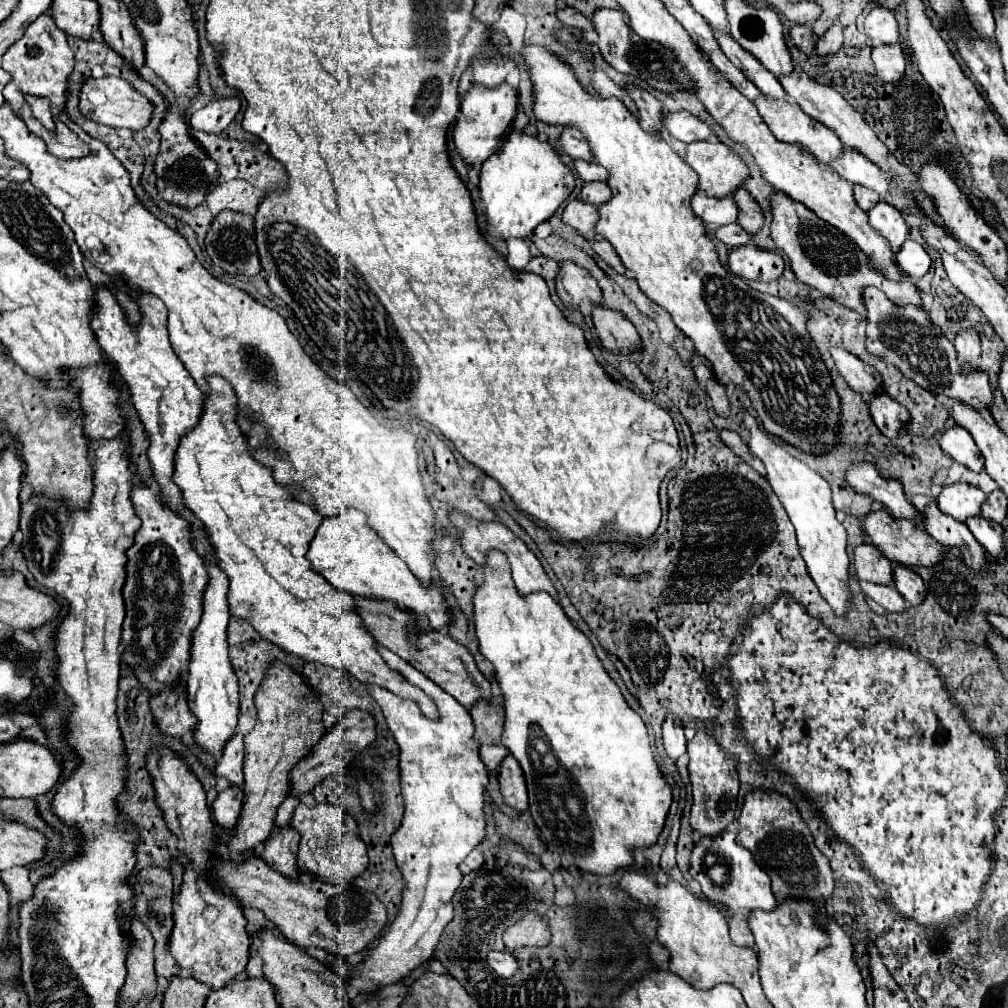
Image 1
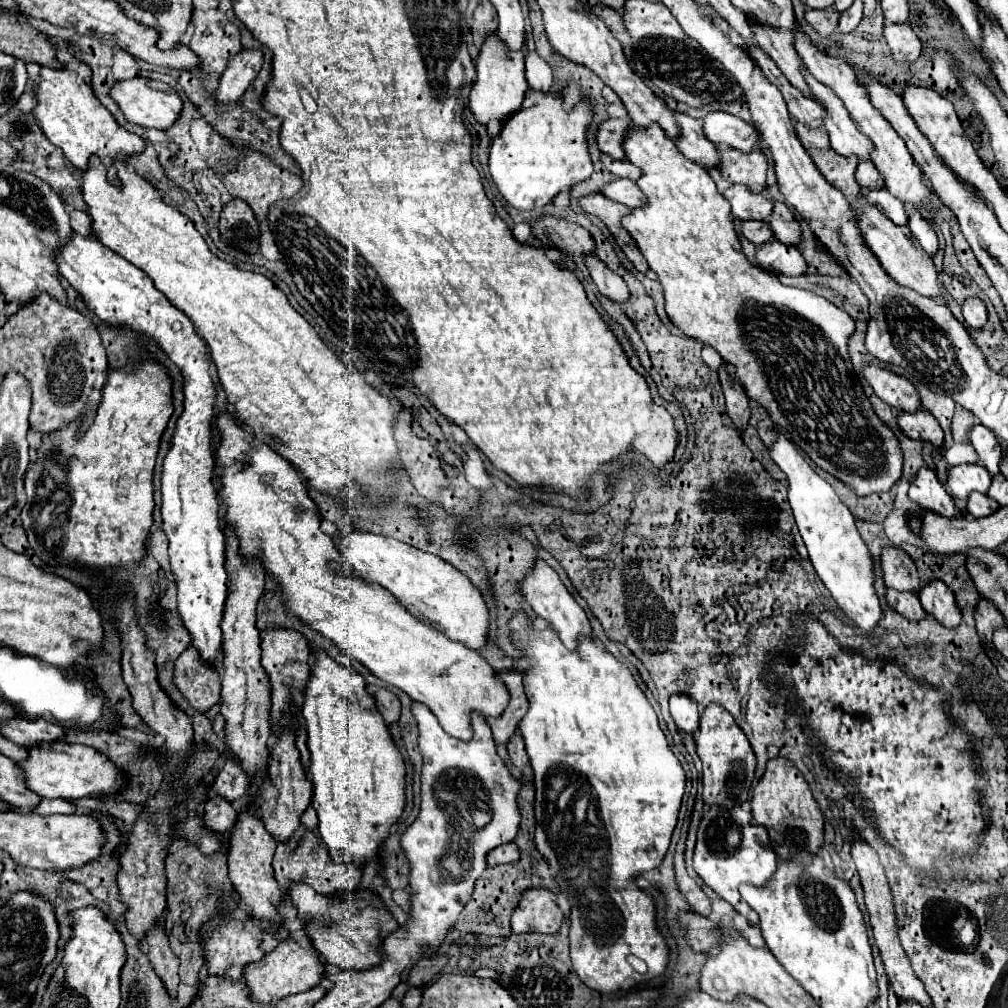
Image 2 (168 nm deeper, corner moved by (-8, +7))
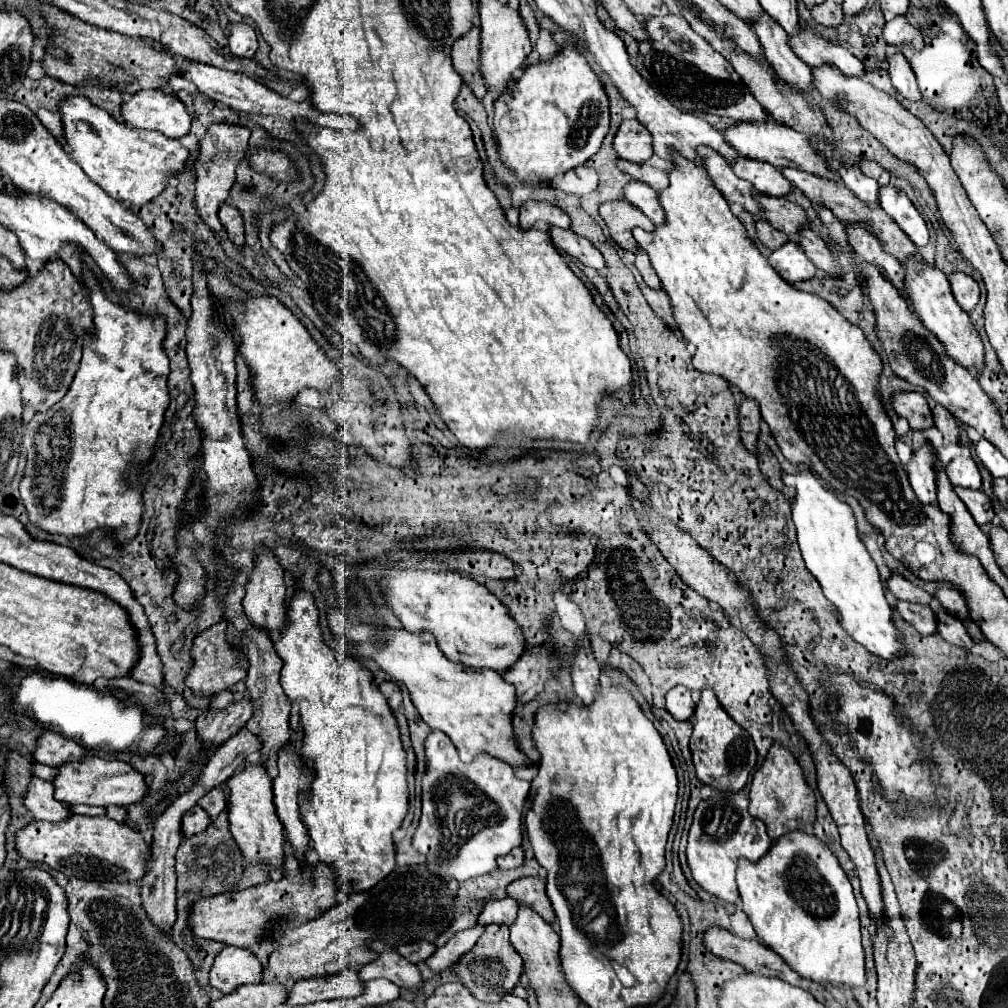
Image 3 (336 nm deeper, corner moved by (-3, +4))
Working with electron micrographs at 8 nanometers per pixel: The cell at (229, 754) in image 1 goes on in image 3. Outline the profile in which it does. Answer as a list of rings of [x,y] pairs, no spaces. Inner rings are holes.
[[[214,788],[210,790],[200,802],[198,802],[212,818],[216,818],[224,808],[226,808],[226,792],[222,792],[222,788]]]

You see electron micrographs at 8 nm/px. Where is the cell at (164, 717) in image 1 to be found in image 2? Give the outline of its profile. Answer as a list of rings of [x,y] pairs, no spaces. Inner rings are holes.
[[[189,645],[175,661],[175,683],[193,709],[205,713],[221,699],[221,675],[211,665],[203,665],[199,651]]]

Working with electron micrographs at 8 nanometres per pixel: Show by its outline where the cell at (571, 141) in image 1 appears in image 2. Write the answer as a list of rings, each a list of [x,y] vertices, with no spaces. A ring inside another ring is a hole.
[[[629,117],[627,119],[607,119],[607,121],[603,121],[601,127],[595,133],[599,149],[603,153],[611,155],[613,159],[625,159],[625,153],[623,153],[623,135],[631,127],[633,127],[633,121]]]

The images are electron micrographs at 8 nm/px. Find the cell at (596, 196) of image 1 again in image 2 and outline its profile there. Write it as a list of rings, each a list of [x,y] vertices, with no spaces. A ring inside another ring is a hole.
[[[615,179],[611,181],[605,189],[603,189],[603,195],[613,199],[613,201],[619,201],[627,207],[639,207],[643,205],[643,191],[637,189],[637,183],[631,181],[631,179]]]

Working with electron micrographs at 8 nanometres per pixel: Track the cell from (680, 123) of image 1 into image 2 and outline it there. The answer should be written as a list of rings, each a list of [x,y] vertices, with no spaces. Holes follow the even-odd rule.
[[[713,111],[703,119],[703,131],[715,145],[735,147],[739,151],[755,151],[761,147],[759,131],[743,119],[725,111]]]

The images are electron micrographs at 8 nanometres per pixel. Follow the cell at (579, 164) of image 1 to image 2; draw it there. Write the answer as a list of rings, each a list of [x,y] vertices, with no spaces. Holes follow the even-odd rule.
[[[603,155],[601,161],[603,161],[603,165],[605,165],[615,177],[627,177],[627,179],[637,181],[637,179],[643,175],[641,169],[635,167],[635,165],[629,165],[629,161],[617,161],[617,159],[607,157],[607,155]]]

